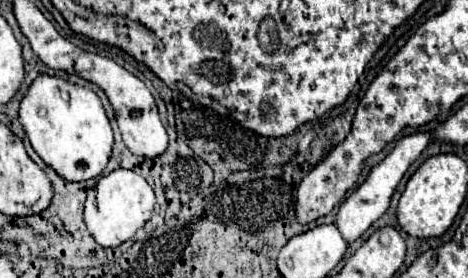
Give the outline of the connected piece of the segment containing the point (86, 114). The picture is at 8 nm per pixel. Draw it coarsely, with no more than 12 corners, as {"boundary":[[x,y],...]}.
{"boundary":[[39,75],[19,121],[61,179],[103,173],[113,131],[91,89]]}

